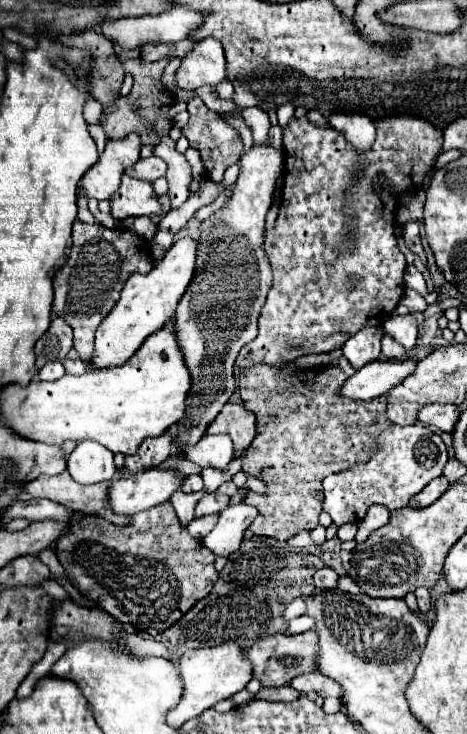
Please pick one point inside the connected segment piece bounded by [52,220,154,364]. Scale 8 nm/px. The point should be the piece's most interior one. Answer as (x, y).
(101, 261)

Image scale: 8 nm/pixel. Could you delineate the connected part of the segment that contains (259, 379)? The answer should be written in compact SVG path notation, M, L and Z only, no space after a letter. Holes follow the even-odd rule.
M258 364L240 370L240 398L244 408L256 414L258 422L256 438L242 456L242 470L244 466L254 466L254 472L262 472L260 480L268 482L266 496L250 492L244 500L258 508L256 520L250 526L252 534L288 540L302 530L314 530L324 500L322 480L330 474L350 470L358 462L368 462L378 448L378 436L392 426L386 416L382 418L382 412L374 418L372 412L356 412L356 402L342 402L340 388L346 380L348 376L342 370L304 370L296 364L288 364L286 368ZM360 420L364 426L374 428L356 428ZM270 482L278 482L278 486ZM276 490L280 492L276 494Z

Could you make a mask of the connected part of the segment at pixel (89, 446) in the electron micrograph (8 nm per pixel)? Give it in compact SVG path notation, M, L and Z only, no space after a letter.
M78 442L74 452L68 456L68 472L80 484L98 484L112 480L116 474L114 454L98 442Z

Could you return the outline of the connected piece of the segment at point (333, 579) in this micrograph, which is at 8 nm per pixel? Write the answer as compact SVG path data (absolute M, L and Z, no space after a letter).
M322 568L314 574L316 590L332 590L336 588L336 582L338 582L338 574L332 568Z

